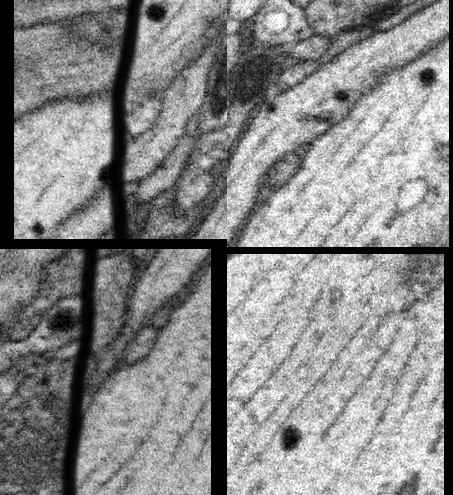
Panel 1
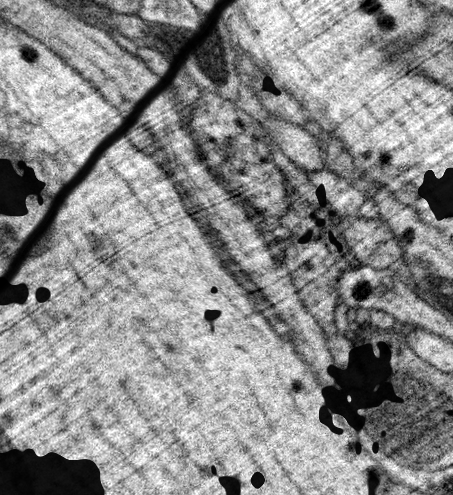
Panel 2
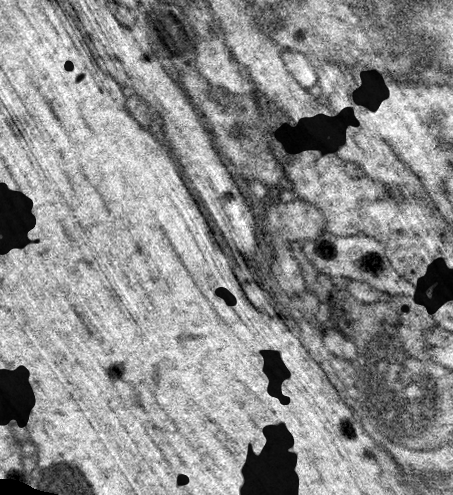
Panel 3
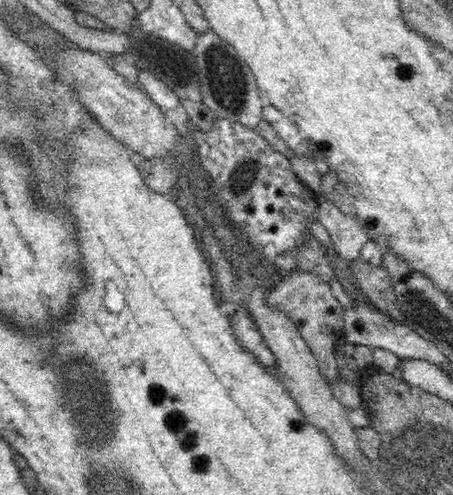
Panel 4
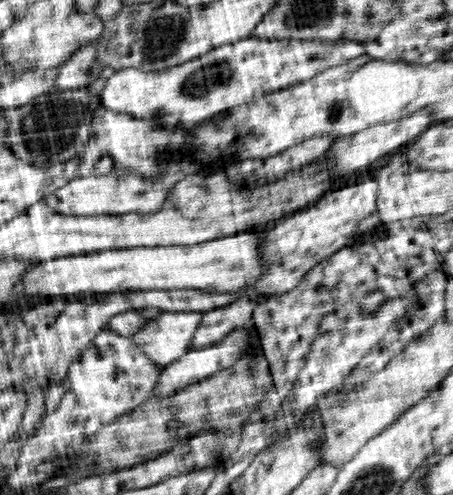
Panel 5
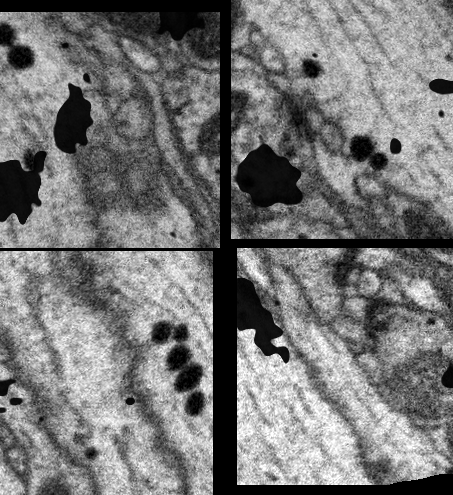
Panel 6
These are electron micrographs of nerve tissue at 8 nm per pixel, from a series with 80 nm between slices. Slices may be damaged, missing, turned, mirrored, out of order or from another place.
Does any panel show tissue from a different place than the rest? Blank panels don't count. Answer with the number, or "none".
5

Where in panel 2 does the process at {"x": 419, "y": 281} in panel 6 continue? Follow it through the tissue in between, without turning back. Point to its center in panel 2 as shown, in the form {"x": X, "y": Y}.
{"x": 438, "y": 352}

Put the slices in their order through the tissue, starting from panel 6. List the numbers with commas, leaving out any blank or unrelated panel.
6, 4, 2, 1, 3

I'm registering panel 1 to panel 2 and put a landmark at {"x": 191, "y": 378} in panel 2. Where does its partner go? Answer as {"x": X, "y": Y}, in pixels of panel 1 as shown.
{"x": 231, "y": 427}

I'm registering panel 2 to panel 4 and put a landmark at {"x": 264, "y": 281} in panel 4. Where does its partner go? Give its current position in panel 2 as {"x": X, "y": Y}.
{"x": 266, "y": 254}

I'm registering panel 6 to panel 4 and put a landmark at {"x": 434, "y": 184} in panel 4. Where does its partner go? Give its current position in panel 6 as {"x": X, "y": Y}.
{"x": 423, "y": 104}

